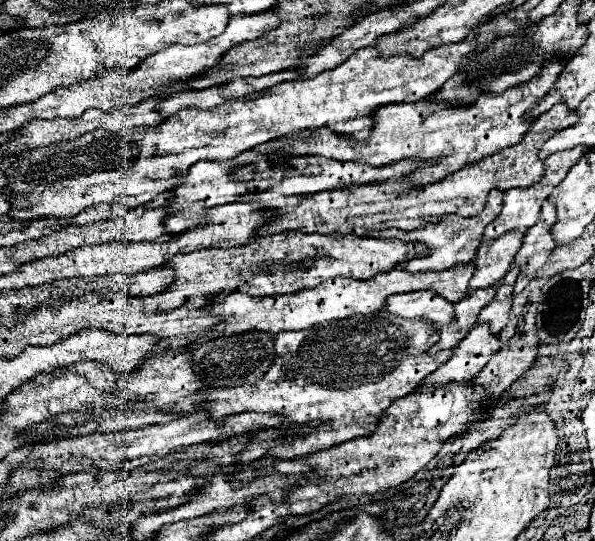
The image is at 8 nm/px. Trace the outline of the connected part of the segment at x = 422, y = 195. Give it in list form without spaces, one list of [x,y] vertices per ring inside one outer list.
[[[555,104],[549,112],[541,114],[539,118],[535,118],[531,122],[531,128],[525,132],[525,138],[515,144],[509,146],[505,150],[500,150],[497,154],[491,154],[479,162],[473,164],[465,164],[459,172],[455,172],[453,176],[433,182],[425,188],[413,190],[407,196],[395,198],[395,200],[387,200],[387,202],[377,202],[373,204],[373,212],[371,214],[363,214],[363,216],[353,216],[347,218],[343,224],[339,224],[339,228],[333,234],[357,234],[357,236],[367,236],[373,230],[383,230],[383,228],[399,228],[399,230],[415,230],[421,228],[423,222],[435,220],[443,214],[459,214],[459,216],[477,216],[487,200],[489,190],[497,188],[497,190],[507,190],[507,188],[529,188],[533,186],[533,182],[541,180],[543,174],[543,162],[537,158],[539,148],[545,144],[547,138],[551,138],[557,130],[565,128],[565,126],[573,126],[573,122],[577,122],[577,116],[573,110],[569,110],[565,104]]]

